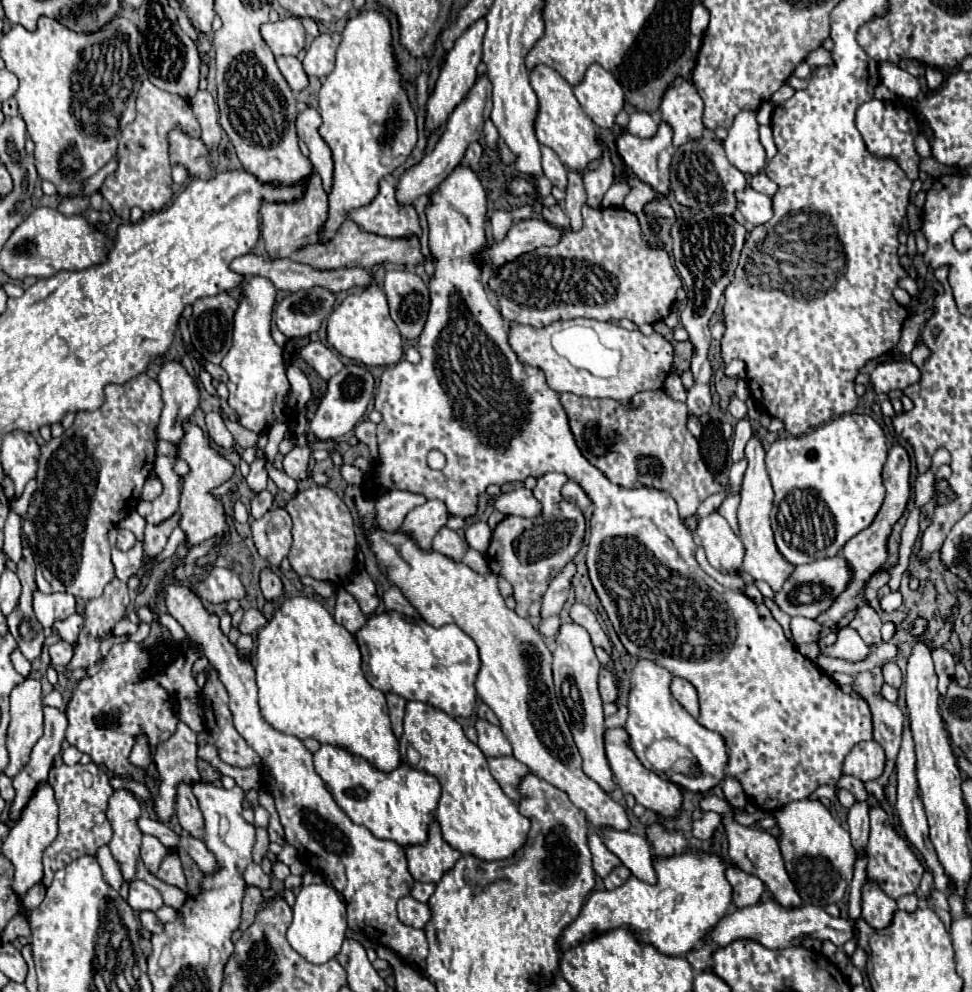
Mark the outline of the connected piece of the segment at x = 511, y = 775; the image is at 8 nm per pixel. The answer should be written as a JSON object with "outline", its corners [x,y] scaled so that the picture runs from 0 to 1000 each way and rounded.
{"outline":[[[517,761],[517,763],[503,763],[503,773],[505,773],[505,781],[509,783],[509,787],[513,789],[513,793],[517,795],[517,799],[532,807],[534,799],[532,799],[532,791],[536,787],[536,783],[540,779],[544,779],[544,773],[534,769],[528,761]]]}

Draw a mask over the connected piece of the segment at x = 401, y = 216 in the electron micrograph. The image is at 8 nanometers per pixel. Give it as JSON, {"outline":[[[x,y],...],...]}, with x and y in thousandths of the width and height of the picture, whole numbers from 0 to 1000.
{"outline":[[[398,180],[390,184],[388,199],[369,211],[363,211],[359,219],[376,233],[400,239],[400,241],[433,241],[433,225],[427,207],[413,207],[406,199],[406,186]]]}

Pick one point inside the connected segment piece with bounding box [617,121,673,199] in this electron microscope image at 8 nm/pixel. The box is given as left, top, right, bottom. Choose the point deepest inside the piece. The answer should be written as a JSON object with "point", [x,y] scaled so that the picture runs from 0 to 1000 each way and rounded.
{"point":[668,159]}

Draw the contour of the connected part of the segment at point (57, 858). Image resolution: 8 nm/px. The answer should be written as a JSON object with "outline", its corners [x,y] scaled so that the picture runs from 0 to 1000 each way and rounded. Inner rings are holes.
{"outline":[[[79,769],[75,773],[71,771],[55,773],[50,777],[50,789],[55,791],[57,805],[61,811],[61,842],[44,860],[44,874],[46,874],[46,882],[42,888],[44,894],[52,892],[57,878],[65,876],[67,872],[71,872],[73,868],[81,864],[98,862],[102,854],[112,852],[114,842],[116,842],[114,832],[108,824],[110,807],[116,799],[116,793],[112,791],[112,781],[102,771]],[[87,781],[94,781],[94,787],[87,785]]]}

